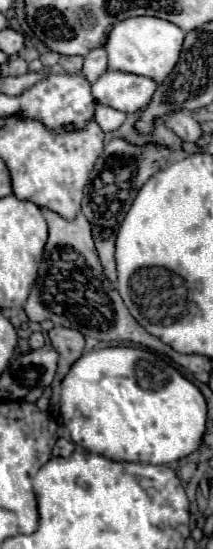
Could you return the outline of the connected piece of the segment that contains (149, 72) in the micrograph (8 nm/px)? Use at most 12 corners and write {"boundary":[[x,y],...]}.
{"boundary":[[151,16],[113,26],[109,68],[163,82],[185,32]]}

